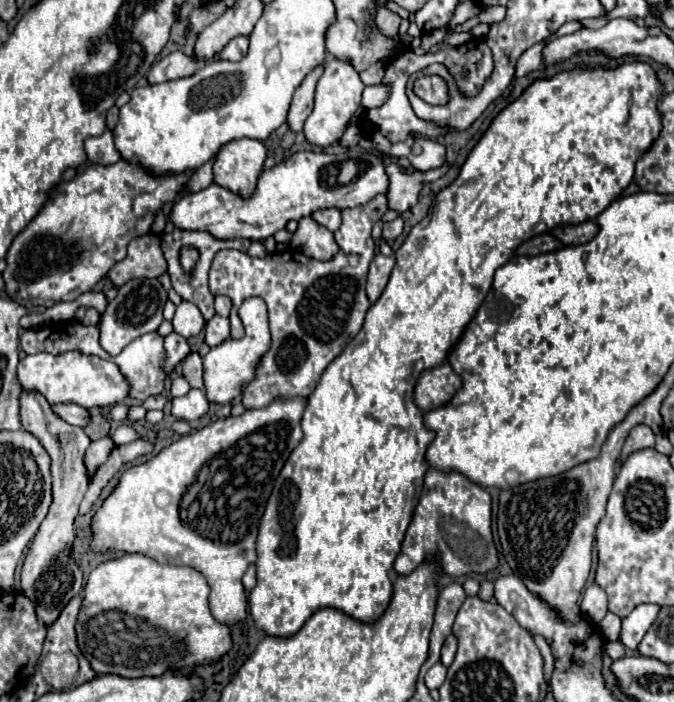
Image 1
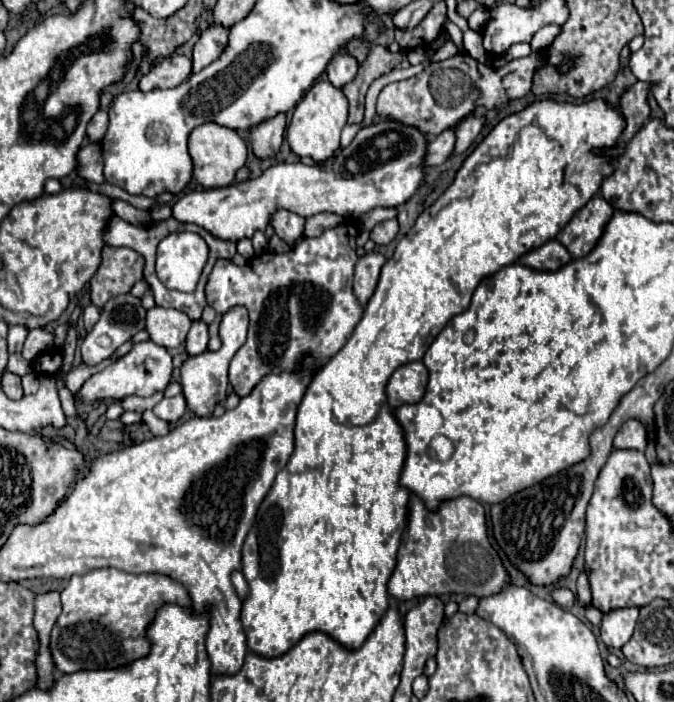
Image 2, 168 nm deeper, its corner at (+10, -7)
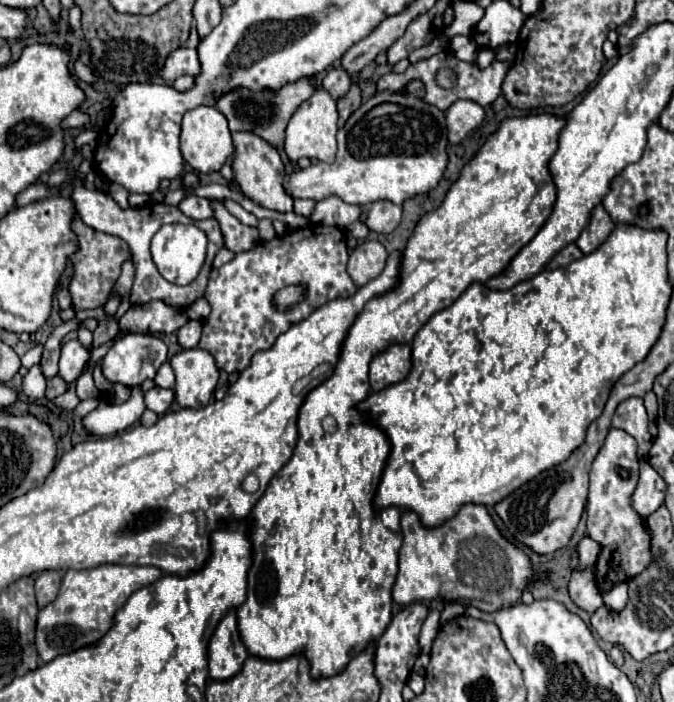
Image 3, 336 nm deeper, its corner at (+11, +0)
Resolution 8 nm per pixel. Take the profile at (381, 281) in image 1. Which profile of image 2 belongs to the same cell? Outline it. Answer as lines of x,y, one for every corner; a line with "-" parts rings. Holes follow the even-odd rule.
370,252
366,256
362,256
356,262
356,274
354,274
354,296
358,298
358,302
362,306
366,306
366,302
370,300
370,296
376,290
378,284
378,276
380,276
380,268
386,262
386,258
378,252

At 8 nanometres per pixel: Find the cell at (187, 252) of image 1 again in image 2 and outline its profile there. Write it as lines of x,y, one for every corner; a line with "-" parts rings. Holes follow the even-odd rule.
176,232
158,244
156,274
164,286
192,292
208,258
206,242
192,232

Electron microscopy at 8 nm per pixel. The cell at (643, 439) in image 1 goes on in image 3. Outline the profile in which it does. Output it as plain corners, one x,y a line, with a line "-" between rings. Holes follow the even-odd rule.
629,397
621,403
613,415
613,427
619,427
635,437
639,445
639,457
647,455
647,447
651,445
651,435
647,431
647,411
643,407
641,397

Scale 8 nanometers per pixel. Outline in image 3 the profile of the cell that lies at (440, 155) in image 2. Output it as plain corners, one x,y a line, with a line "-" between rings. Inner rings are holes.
469,99
455,101
447,109
447,129
449,129
449,143
455,145
461,139
465,139
473,129
481,125
485,119
485,109
479,103
473,103

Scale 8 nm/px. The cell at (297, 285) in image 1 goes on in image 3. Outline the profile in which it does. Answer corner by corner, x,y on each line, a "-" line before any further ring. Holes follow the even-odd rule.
307,225
293,231
277,235
271,241
259,241
253,249
235,253
229,263
211,271
205,291
205,299
211,305
211,315
203,321
199,347
215,357
219,369
227,373
243,371
251,363
253,353
269,349
275,339
291,325
307,319
317,307
325,305
327,301
351,297
357,291
355,283
345,271
349,255
345,233
341,229
-
297,283
305,285
307,297
289,311
277,311
273,307
275,291

